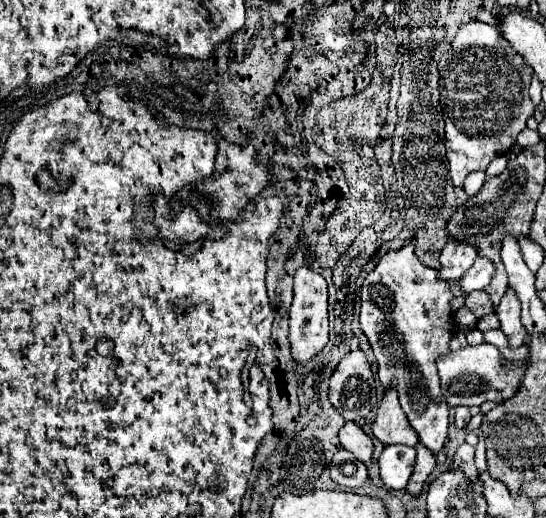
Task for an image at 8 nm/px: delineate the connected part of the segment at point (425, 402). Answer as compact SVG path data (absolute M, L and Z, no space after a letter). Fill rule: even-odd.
M412 242L384 254L362 284L360 326L378 360L378 378L384 388L398 392L400 406L418 432L420 444L434 454L442 450L448 434L448 404L440 390L436 358L450 350L448 342L456 334L450 298L450 284L440 282L436 270L420 264Z

